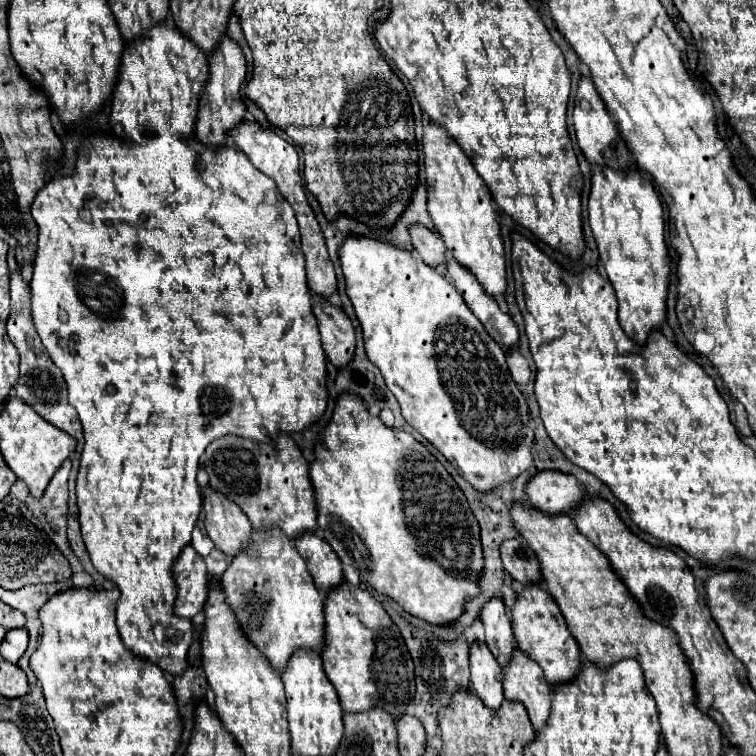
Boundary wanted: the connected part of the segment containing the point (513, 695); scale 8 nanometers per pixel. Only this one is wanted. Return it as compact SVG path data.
M516 648L512 662L504 668L502 684L506 700L524 704L534 730L540 732L546 726L552 706L552 688L544 680L540 666L534 660L524 658L524 654Z

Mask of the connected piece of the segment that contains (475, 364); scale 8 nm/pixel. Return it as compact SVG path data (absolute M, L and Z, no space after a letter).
M346 238L340 246L340 264L348 298L362 326L366 354L382 372L386 386L402 408L404 420L478 492L492 492L530 470L534 428L530 426L526 398L510 376L506 352L488 336L486 328L446 276L428 268L420 258L412 258L412 254L374 238Z

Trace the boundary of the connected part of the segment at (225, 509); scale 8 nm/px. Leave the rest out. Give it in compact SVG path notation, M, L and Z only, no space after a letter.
M208 488L204 492L204 512L204 526L216 550L226 556L238 556L252 542L250 520L226 496Z

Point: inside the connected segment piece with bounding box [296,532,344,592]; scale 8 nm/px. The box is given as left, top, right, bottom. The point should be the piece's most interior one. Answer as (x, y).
(326, 569)

